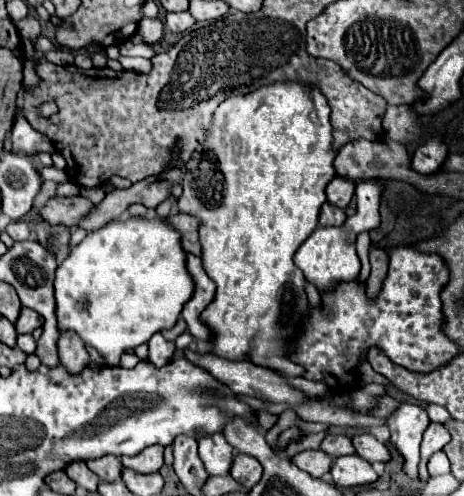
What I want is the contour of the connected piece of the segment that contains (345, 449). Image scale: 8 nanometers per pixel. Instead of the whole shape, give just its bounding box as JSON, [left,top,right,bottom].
[320,435,356,459]

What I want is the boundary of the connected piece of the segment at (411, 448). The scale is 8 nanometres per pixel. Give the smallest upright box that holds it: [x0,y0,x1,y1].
[388,403,430,479]

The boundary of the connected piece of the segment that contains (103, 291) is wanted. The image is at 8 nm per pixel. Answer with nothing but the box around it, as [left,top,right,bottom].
[54,215,194,365]

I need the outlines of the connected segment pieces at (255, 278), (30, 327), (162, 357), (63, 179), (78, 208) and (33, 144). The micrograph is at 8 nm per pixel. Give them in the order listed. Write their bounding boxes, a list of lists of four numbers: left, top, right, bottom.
[[178,81,336,377],[16,307,44,333],[148,333,176,367],[40,167,70,183],[40,195,92,227],[12,113,54,155]]

